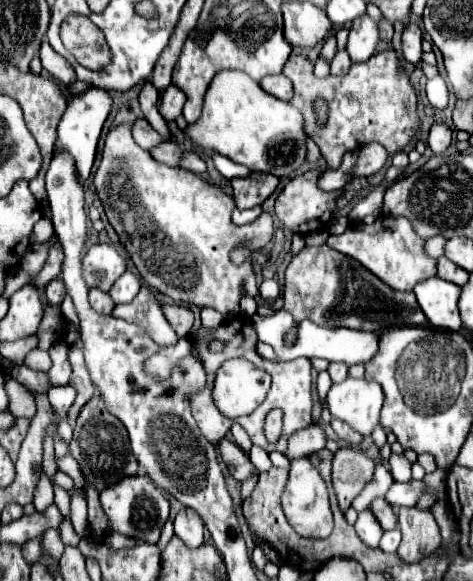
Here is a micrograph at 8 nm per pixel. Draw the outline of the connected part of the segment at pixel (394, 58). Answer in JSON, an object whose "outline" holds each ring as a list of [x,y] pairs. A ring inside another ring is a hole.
{"outline":[[[394,48],[374,54],[366,62],[354,62],[346,76],[314,76],[314,62],[302,54],[292,52],[284,76],[294,84],[294,98],[290,100],[304,114],[304,128],[310,132],[310,138],[320,146],[322,158],[328,168],[338,170],[346,152],[354,152],[368,142],[382,144],[390,154],[404,150],[420,130],[420,116],[416,112],[416,92],[406,74],[400,72],[400,58]],[[316,98],[322,98],[328,106],[328,120],[318,122],[314,112]]]}

